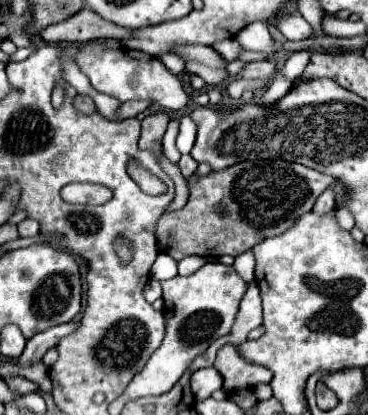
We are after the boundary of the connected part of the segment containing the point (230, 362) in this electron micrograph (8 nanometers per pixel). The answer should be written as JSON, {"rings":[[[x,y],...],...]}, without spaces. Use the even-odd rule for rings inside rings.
{"rings":[[[223,345],[215,359],[215,369],[223,375],[225,393],[233,389],[251,389],[257,383],[270,383],[272,373],[261,365],[249,365],[241,359],[235,345]]]}

